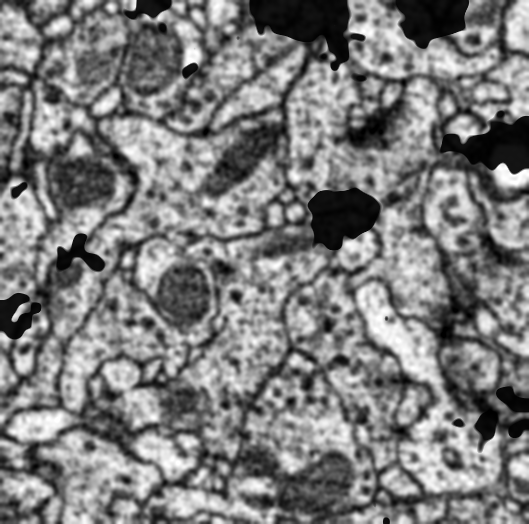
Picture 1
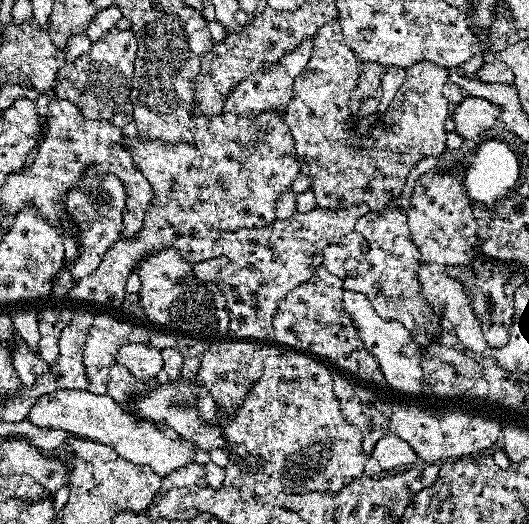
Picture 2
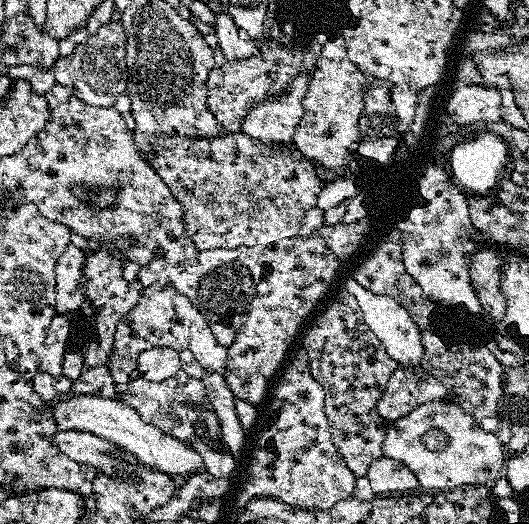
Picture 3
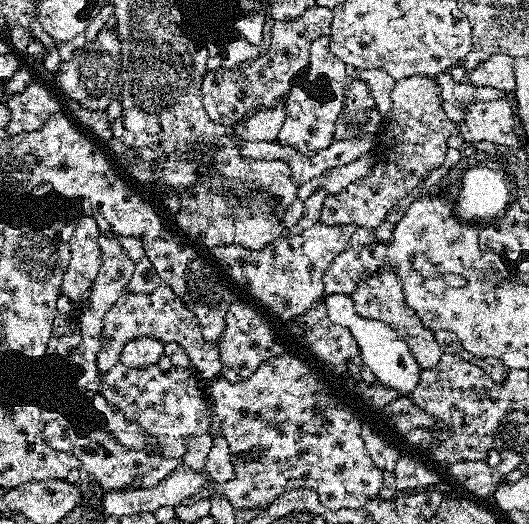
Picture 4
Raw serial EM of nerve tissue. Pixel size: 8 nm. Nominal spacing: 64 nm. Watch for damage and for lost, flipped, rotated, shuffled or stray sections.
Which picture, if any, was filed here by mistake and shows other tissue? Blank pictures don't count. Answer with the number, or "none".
none

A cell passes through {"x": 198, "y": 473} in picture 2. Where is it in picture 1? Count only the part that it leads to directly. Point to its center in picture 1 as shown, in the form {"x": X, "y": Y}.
{"x": 203, "y": 478}

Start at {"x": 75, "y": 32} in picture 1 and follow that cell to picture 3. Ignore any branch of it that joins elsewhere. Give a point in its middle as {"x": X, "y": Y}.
{"x": 96, "y": 73}

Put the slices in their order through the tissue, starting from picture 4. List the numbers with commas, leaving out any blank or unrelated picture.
4, 3, 2, 1

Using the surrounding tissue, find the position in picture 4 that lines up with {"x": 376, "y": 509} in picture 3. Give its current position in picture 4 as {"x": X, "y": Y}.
{"x": 399, "y": 504}

